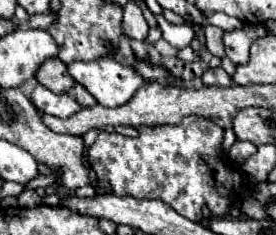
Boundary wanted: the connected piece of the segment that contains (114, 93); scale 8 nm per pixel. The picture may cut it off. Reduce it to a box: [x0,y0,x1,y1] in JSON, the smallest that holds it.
[69,56,145,108]

